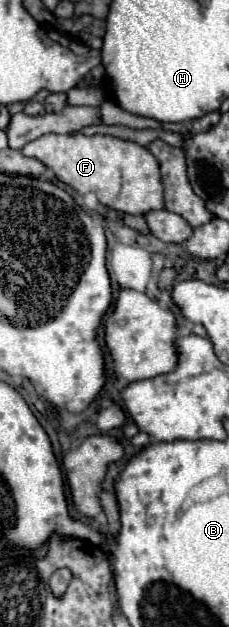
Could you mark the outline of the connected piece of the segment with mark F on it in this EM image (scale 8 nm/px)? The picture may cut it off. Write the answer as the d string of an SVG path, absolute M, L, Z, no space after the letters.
M82 132L44 134L42 138L28 142L20 152L40 160L46 168L54 170L56 178L72 186L78 194L94 192L98 202L118 212L146 214L164 206L158 160L148 152L148 148L136 142L102 134L84 136Z

